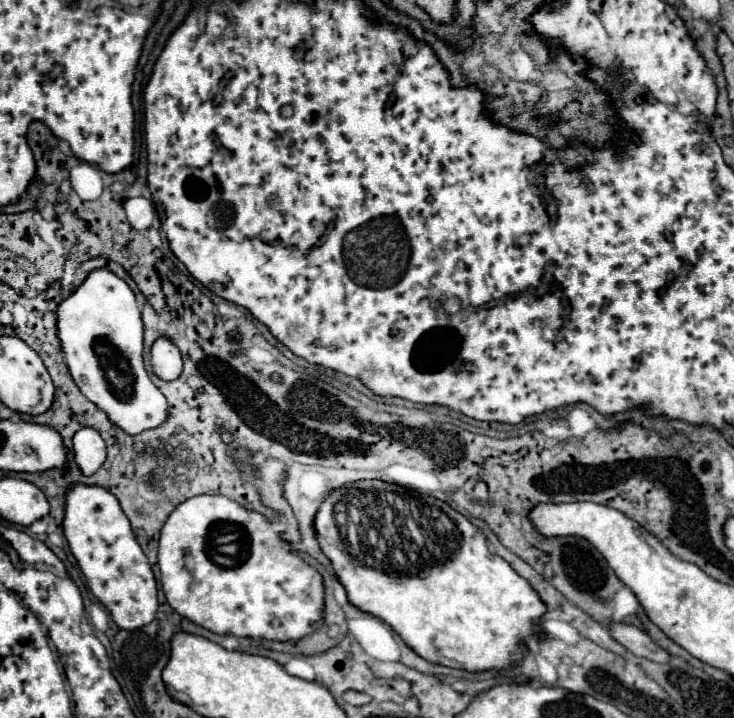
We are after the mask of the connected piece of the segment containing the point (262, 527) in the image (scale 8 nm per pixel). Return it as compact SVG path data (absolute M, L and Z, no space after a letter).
M199 495L177 505L161 529L159 569L167 603L179 615L213 633L297 641L323 625L321 575L283 547L281 535L271 529L271 523L261 513L247 511L223 495Z

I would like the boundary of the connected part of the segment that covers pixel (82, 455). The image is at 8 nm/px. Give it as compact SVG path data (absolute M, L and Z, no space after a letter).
M83 427L81 431L75 433L73 447L75 447L75 461L77 461L77 465L81 467L81 471L85 475L95 473L107 457L105 441L91 427Z

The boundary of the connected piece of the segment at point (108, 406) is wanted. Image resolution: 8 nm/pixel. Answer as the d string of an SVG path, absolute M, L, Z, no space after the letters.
M93 269L91 273L87 273L85 281L65 301L57 305L57 337L61 341L69 373L81 393L99 409L103 409L117 427L121 427L129 435L135 435L143 429L153 429L167 419L167 399L153 385L143 365L141 311L137 307L135 293L121 277L111 273L109 269Z

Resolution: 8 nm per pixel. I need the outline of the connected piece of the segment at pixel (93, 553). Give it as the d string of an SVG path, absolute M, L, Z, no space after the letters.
M83 483L73 485L73 503L65 503L63 533L65 533L65 539L69 543L73 557L77 559L83 575L87 577L87 585L89 585L91 593L109 609L113 621L121 629L139 629L139 627L151 623L157 613L157 583L155 583L151 565L149 565L143 549L139 547L139 543L131 531L129 519L123 513L117 497L101 485L83 485Z

